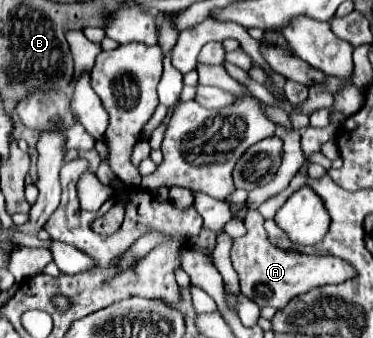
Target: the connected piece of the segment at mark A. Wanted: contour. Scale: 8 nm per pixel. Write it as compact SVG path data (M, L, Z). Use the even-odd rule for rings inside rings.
M250 210L244 220L248 232L242 238L234 238L230 253L232 265L240 276L240 292L254 300L260 308L284 308L298 294L304 294L324 284L340 284L350 278L350 266L346 260L336 256L314 256L282 250L268 240L268 234L262 224L262 214L258 210Z

